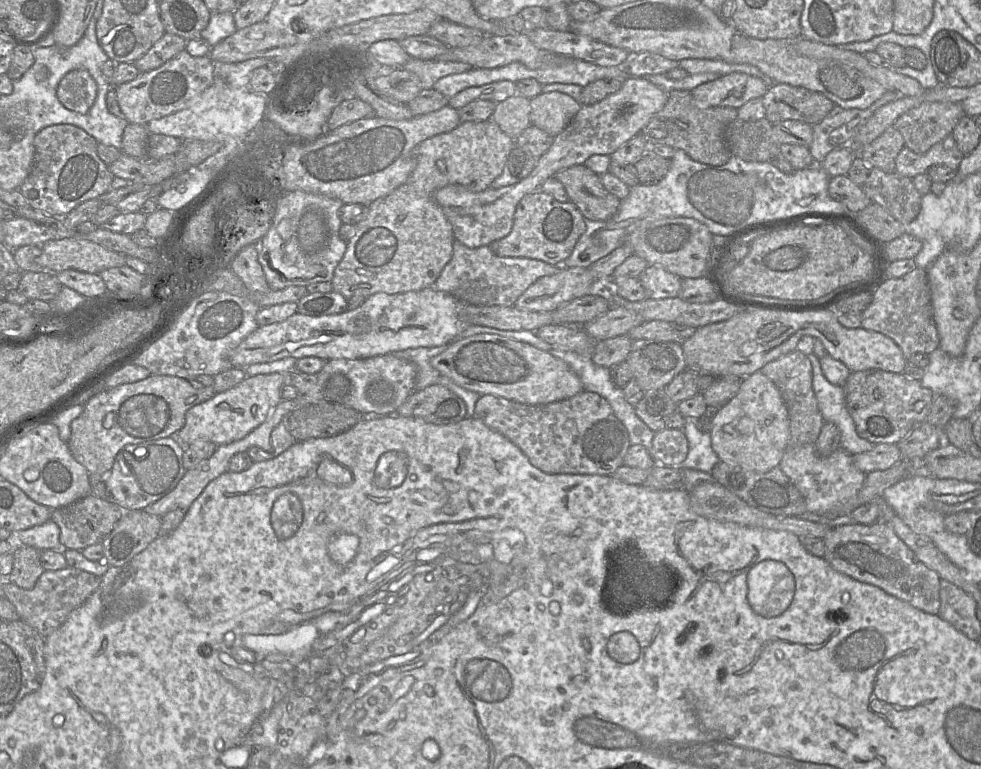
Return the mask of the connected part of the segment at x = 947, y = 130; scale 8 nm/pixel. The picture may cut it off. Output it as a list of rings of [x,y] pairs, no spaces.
[[[925,102],[901,115],[895,121],[894,126],[902,134],[905,147],[917,154],[924,154],[933,145],[951,135],[964,116],[963,108],[957,103]]]

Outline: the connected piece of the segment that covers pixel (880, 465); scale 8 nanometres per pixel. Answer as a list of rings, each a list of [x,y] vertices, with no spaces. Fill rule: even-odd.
[[[876,444],[872,450],[852,456],[854,465],[865,474],[886,470],[902,460],[897,444]]]

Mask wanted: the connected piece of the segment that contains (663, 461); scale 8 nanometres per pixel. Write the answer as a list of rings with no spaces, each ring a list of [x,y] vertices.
[[[664,429],[654,434],[653,459],[655,463],[668,467],[679,467],[686,459],[689,444],[682,429]]]

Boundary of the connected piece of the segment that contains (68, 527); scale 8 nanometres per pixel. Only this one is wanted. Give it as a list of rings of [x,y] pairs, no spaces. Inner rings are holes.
[[[92,493],[68,505],[51,509],[51,520],[60,528],[60,543],[66,549],[82,551],[84,548],[101,543],[114,529],[124,514],[124,509],[116,502],[101,499]]]

